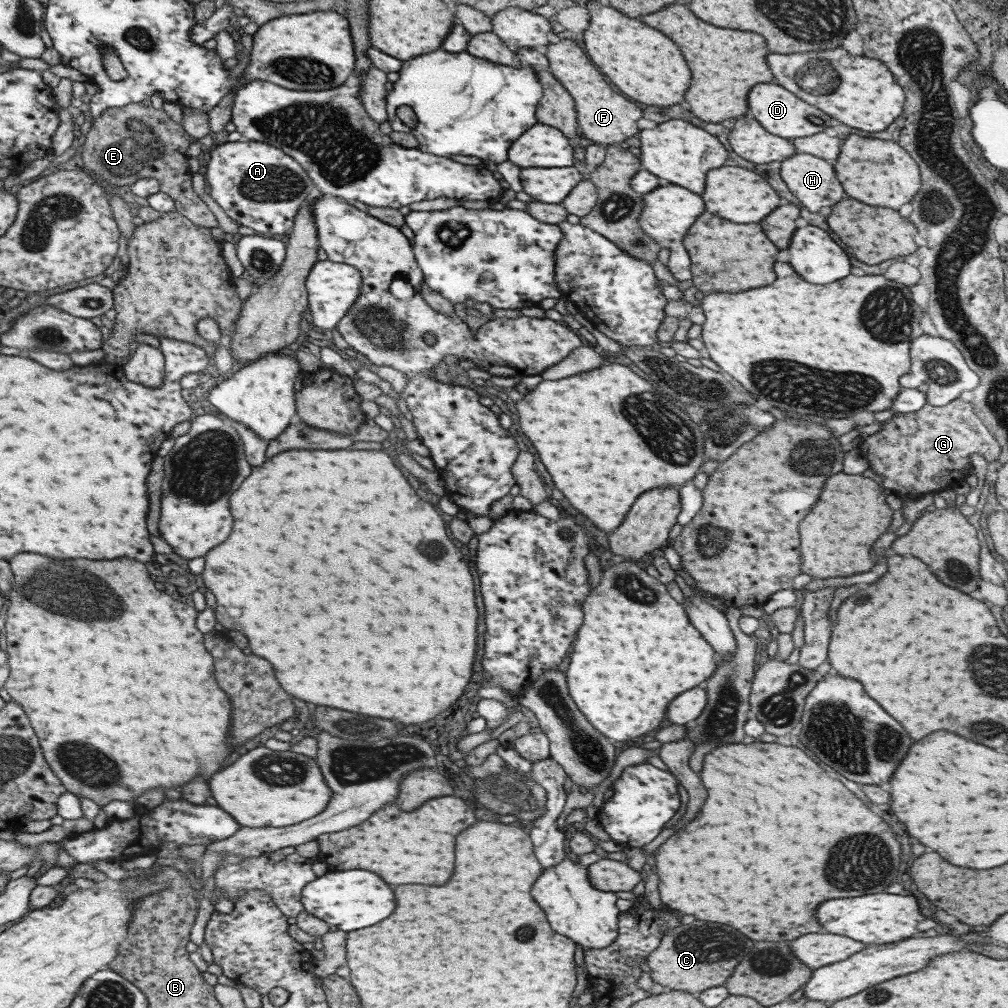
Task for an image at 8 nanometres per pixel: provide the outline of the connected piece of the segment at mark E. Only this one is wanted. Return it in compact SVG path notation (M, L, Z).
M142 103L126 104L119 108L106 108L103 115L92 120L90 129L85 135L82 146L81 162L86 170L99 176L109 185L127 186L142 178L155 178L159 183L159 191L164 192L174 200L174 211L184 216L197 226L210 229L217 227L217 220L207 209L205 203L191 189L192 173L187 166L188 157L185 152L189 143L194 140L180 124L175 124L163 109L144 106Z

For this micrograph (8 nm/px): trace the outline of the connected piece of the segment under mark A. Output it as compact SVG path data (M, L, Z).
M239 140L214 145L209 160L205 163L204 182L209 186L209 195L231 220L247 226L256 234L265 237L284 237L289 231L298 208L306 200L312 200L319 192L307 173L281 149L263 142Z

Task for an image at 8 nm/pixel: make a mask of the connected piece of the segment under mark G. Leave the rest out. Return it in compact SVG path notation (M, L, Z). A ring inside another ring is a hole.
M954 398L945 406L933 406L925 403L919 410L896 415L887 419L881 425L879 431L871 435L865 435L863 441L858 445L857 454L868 462L875 474L881 476L881 484L893 492L899 494L925 494L926 492L939 492L941 490L952 489L961 482L965 482L968 469L970 468L970 455L978 454L989 464L995 461L1000 452L1000 446L985 427L984 422L974 413L972 403L968 403Z

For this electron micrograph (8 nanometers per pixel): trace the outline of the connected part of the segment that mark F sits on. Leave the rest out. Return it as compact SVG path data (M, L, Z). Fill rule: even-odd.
M570 39L546 44L544 55L548 60L549 72L559 81L559 84L571 95L574 100L576 121L581 128L580 135L598 145L614 145L630 136L638 134L635 122L642 116L641 108L633 102L627 102L617 90L611 90L605 82L607 78L598 70L584 53L583 48Z

